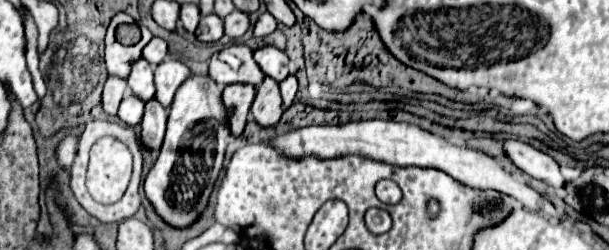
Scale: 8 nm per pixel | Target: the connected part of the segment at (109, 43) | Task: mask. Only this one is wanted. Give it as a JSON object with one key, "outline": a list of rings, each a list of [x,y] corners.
{"outline":[[[110,27],[108,33],[106,33],[106,67],[108,67],[108,75],[128,79],[132,63],[136,63],[142,57],[142,49],[150,39],[152,39],[152,33],[144,27],[142,43],[138,43],[138,47],[122,47],[122,43],[118,43],[114,39],[114,27]]]}

